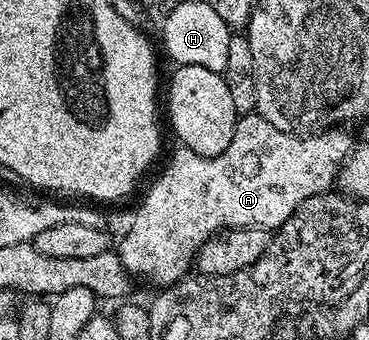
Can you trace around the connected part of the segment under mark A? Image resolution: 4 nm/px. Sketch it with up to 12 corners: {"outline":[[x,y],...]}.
{"outline":[[239,117],[179,145],[116,252],[165,288],[219,230],[277,230],[327,193],[349,136]]}

